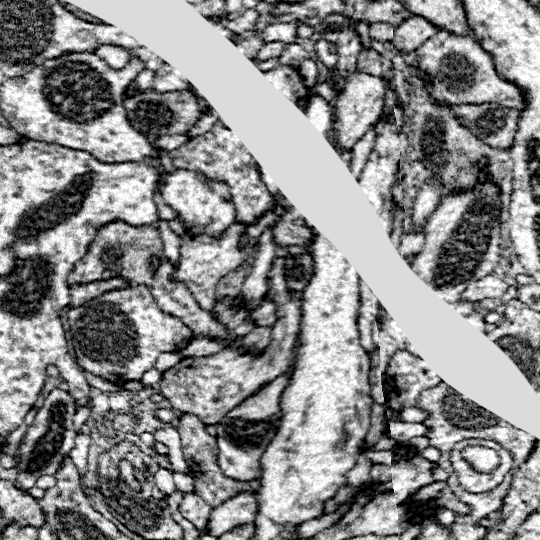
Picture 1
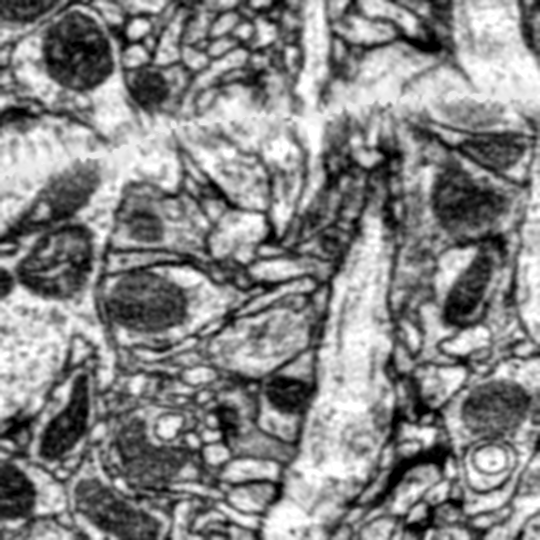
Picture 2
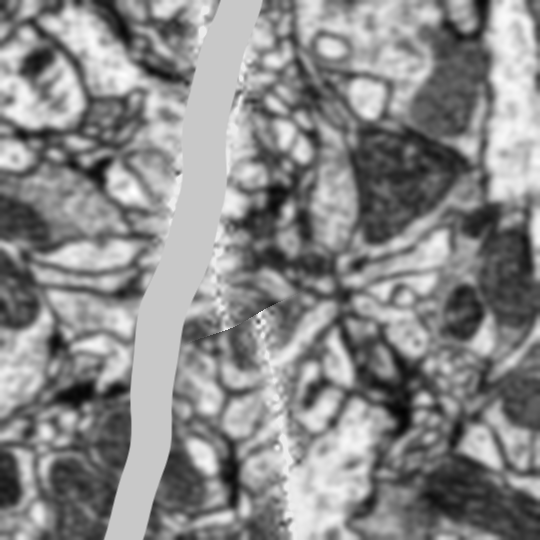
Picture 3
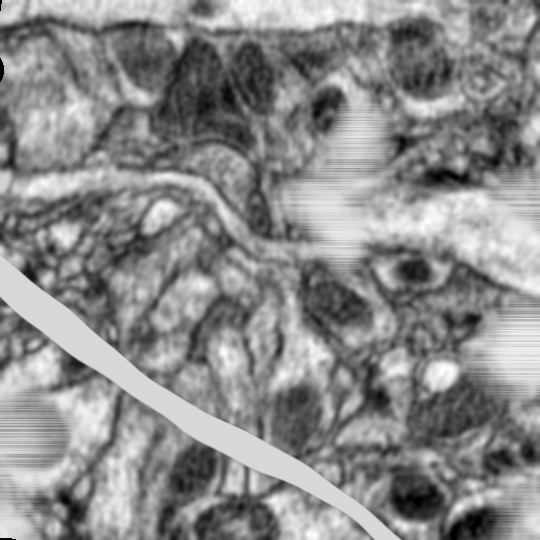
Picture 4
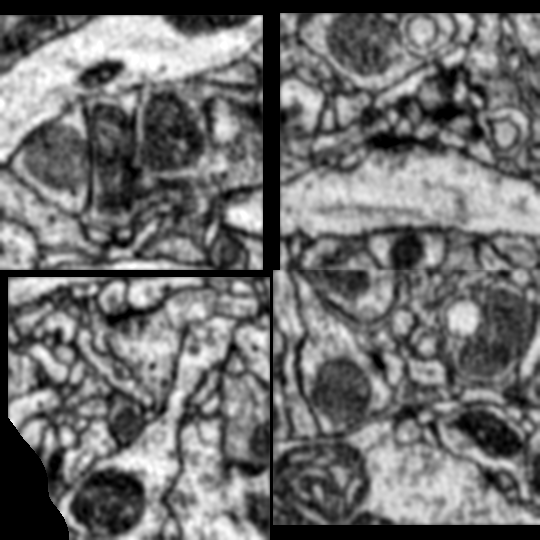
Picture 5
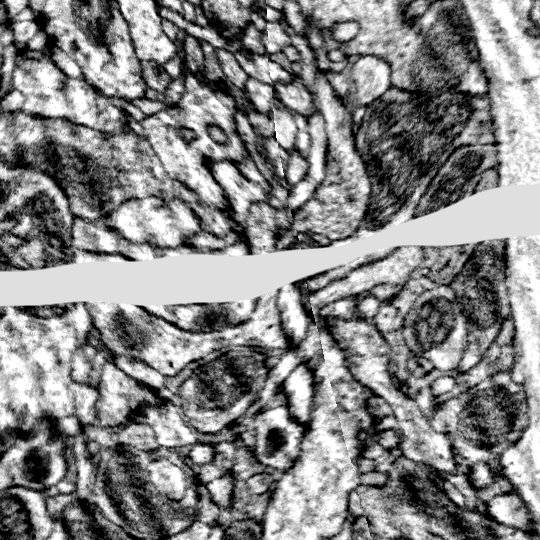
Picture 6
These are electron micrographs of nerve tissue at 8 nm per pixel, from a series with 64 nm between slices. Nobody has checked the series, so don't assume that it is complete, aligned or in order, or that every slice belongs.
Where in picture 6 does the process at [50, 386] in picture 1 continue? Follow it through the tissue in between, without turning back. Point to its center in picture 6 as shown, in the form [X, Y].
[81, 364]

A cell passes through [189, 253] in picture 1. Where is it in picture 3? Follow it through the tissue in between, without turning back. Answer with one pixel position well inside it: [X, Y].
[82, 256]

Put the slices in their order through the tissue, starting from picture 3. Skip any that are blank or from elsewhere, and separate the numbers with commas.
3, 6, 4, 5, 2, 1

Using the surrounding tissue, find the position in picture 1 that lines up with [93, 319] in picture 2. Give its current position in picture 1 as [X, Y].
[63, 352]

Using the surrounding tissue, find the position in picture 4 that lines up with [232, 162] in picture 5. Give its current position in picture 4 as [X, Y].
[283, 134]

